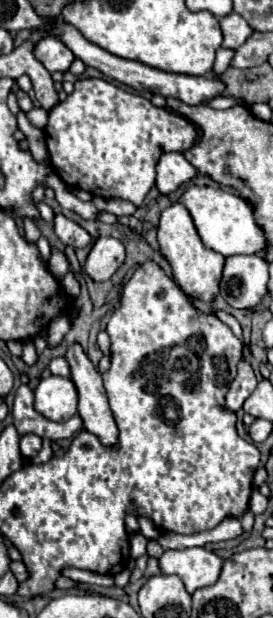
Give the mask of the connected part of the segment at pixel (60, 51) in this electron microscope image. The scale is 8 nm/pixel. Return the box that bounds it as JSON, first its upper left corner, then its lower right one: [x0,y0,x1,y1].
[32,36,74,72]

